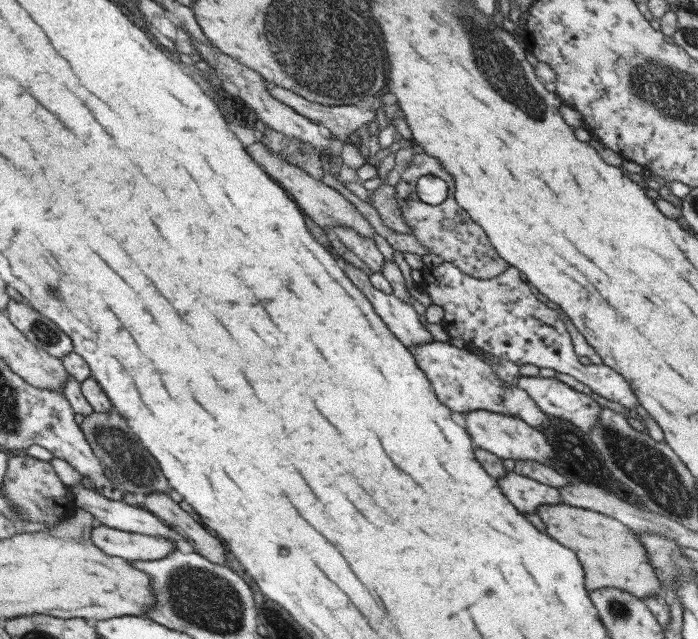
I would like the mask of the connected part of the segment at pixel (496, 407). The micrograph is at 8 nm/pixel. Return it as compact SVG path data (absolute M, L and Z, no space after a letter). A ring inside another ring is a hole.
M429 342L421 346L409 346L409 353L415 364L424 372L437 400L449 410L466 413L484 410L493 413L505 413L518 416L525 424L542 430L548 423L548 417L526 393L517 386L508 386L508 390L499 380L494 367L482 361L468 347L455 348L448 342Z

